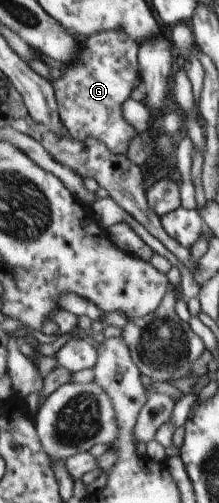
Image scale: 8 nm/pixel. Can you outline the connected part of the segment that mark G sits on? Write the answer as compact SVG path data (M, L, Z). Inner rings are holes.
M123 30L103 31L82 40L77 60L59 66L61 78L52 82L61 126L73 140L101 140L113 154L127 154L135 128L123 118L122 104L131 92L142 85L142 68L138 62L141 44L131 40Z

